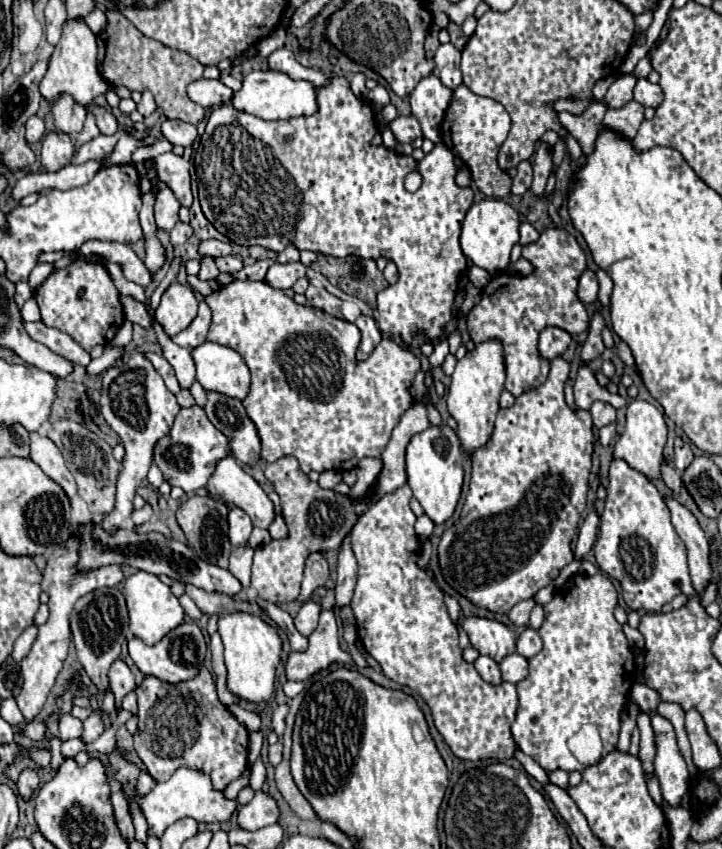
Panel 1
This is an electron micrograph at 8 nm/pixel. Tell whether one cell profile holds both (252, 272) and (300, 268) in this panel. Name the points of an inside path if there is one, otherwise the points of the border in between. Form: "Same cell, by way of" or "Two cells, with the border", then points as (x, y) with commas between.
Two cells, with the border (264, 281), (264, 279), (266, 278), (266, 273), (269, 271), (269, 268), (273, 266), (273, 264), (275, 264), (276, 261)

